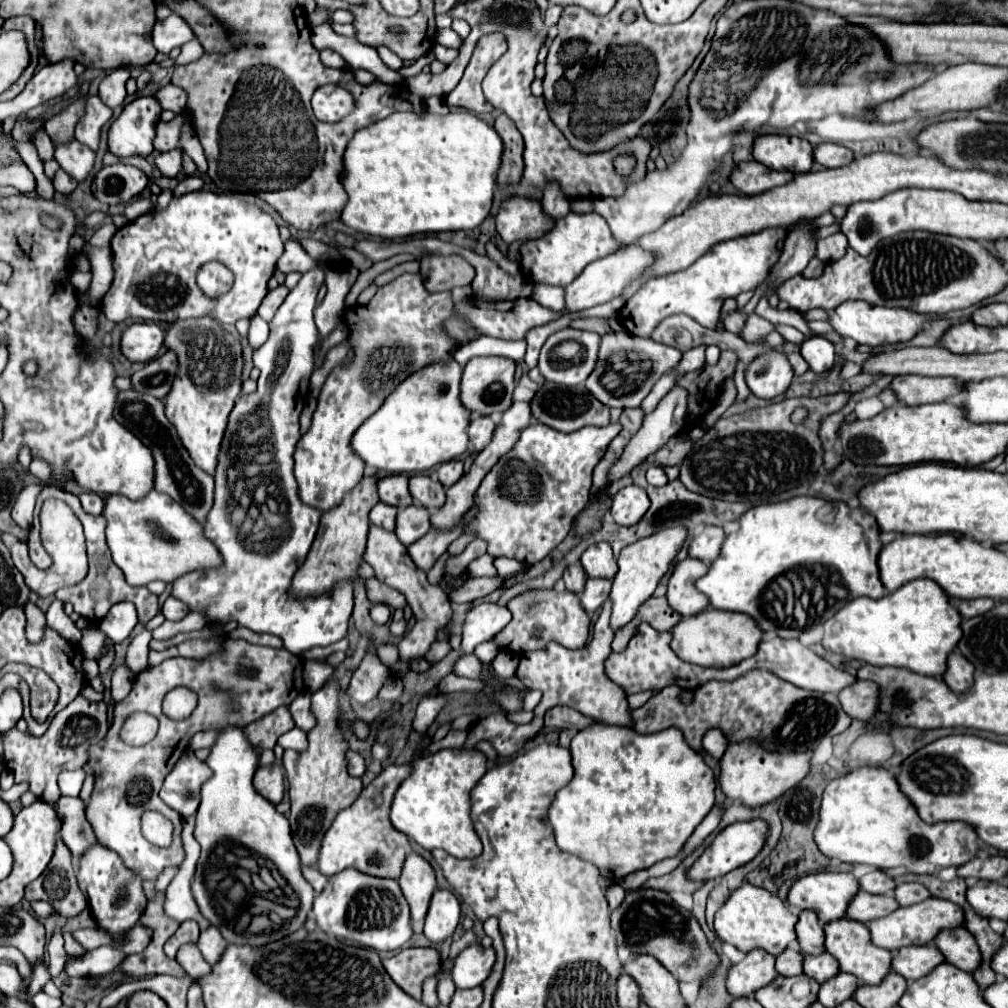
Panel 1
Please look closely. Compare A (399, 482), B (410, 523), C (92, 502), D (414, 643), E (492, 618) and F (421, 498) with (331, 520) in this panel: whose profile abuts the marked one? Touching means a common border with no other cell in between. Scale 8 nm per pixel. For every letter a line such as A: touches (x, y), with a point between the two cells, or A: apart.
A: touches (377, 491)
B: apart
C: apart
D: touches (366, 542)
E: apart
F: apart

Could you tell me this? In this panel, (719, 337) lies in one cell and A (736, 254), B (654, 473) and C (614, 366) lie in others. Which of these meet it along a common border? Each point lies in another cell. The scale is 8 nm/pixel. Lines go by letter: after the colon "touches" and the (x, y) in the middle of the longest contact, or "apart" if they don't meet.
A: touches (683, 314)
B: apart
C: touches (666, 344)

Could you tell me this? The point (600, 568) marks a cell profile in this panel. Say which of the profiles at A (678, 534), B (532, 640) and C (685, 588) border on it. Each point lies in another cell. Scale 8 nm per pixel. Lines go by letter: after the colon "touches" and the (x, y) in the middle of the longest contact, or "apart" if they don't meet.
A: touches (617, 567)
B: apart
C: apart

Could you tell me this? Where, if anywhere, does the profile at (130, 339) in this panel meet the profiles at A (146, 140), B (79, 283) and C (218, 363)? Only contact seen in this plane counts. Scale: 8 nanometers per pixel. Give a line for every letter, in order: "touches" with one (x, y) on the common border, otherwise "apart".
A: apart
B: apart
C: touches (164, 336)

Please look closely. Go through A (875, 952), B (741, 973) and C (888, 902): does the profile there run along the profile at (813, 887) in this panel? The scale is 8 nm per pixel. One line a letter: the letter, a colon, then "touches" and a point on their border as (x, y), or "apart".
A: touches (834, 920)
B: apart
C: touches (850, 902)

